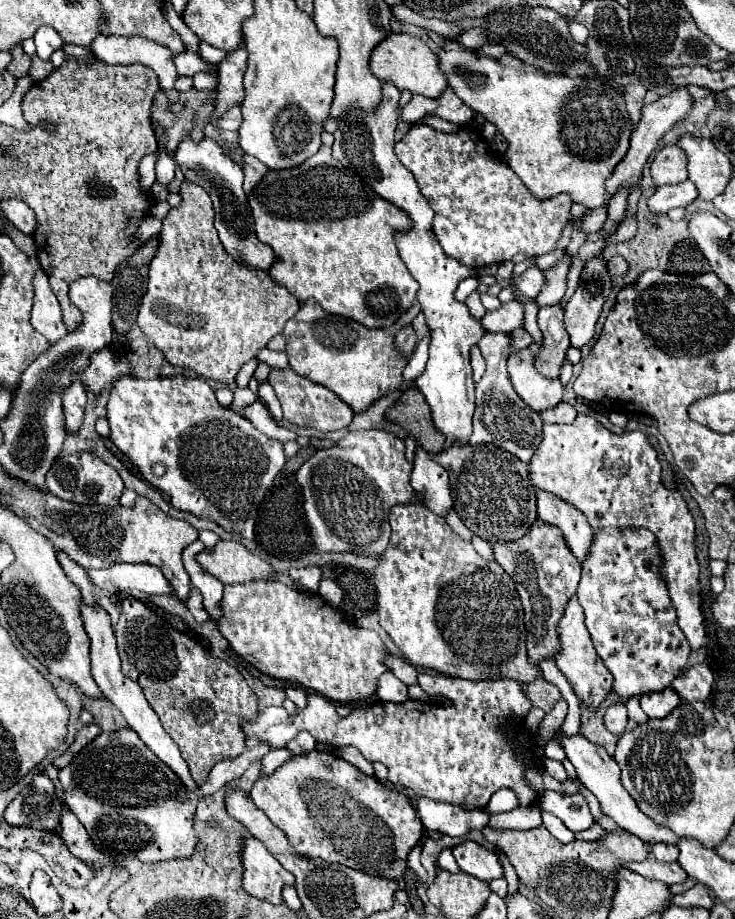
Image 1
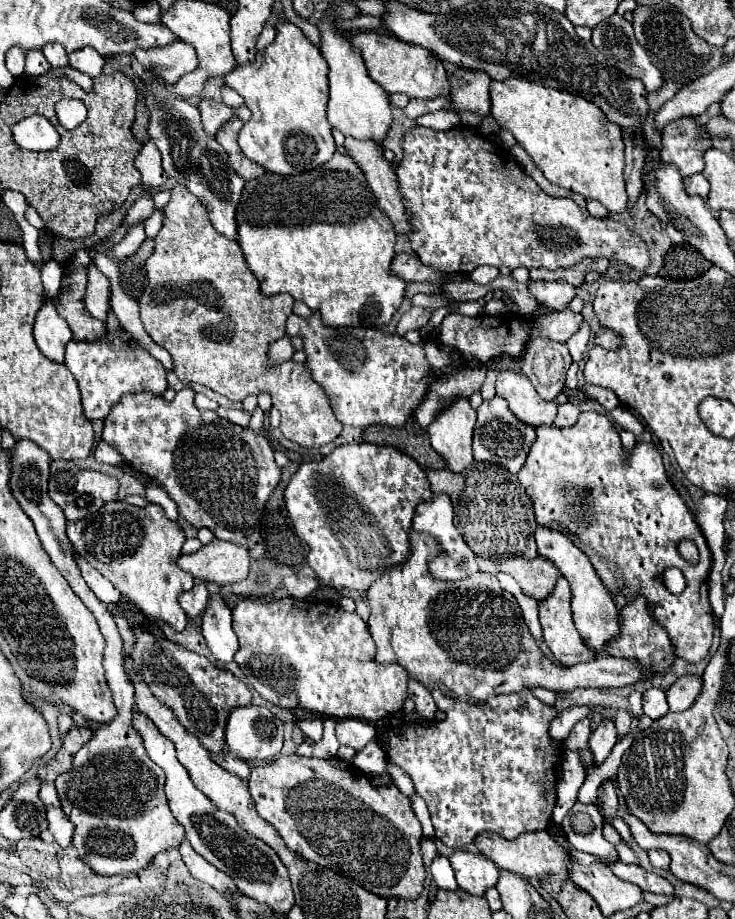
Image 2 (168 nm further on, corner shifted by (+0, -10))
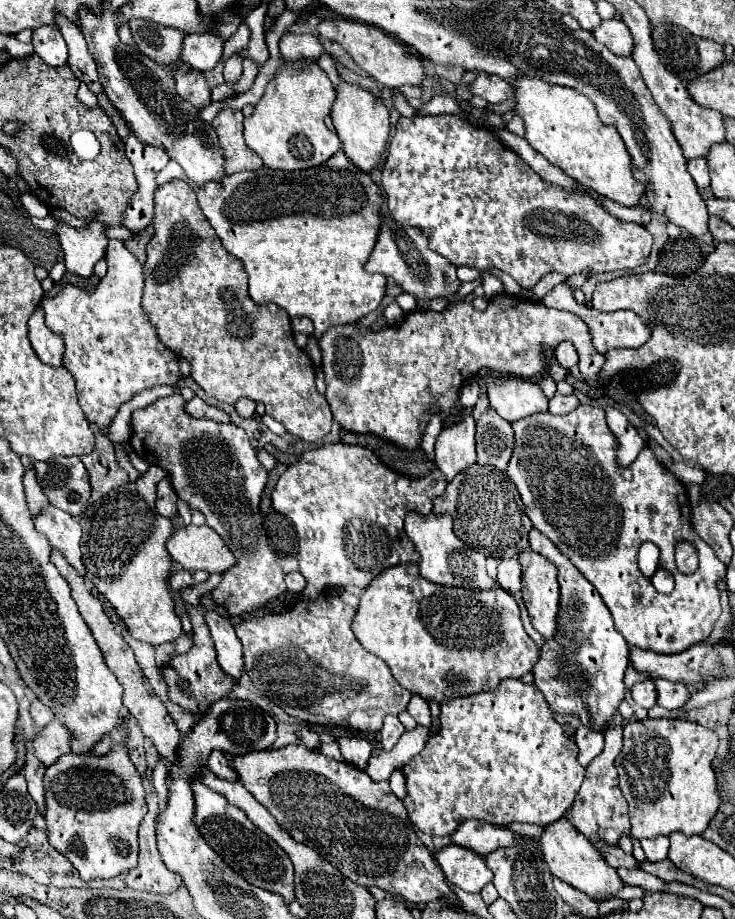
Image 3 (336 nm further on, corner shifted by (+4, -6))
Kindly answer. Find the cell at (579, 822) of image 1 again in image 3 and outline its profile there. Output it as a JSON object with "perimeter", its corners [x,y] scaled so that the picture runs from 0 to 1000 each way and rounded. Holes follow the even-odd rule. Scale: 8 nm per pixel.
{"perimeter":[[[820,918],[820,921],[815,921],[815,927],[826,936],[826,940],[831,940],[834,945],[845,945],[845,942],[850,942],[850,945],[867,945],[869,942],[869,938],[859,929],[850,929],[842,923],[829,923],[826,918]]]}

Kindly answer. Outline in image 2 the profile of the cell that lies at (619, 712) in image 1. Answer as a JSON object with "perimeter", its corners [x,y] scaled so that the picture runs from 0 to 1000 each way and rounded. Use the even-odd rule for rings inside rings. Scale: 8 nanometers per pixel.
{"perimeter":[[[820,781],[820,783],[815,786],[815,790],[804,797],[804,803],[801,803],[801,816],[807,818],[810,829],[818,831],[818,829],[829,823],[829,818],[831,818],[831,814],[834,814],[837,810],[839,810],[837,788],[834,788],[834,783]]]}

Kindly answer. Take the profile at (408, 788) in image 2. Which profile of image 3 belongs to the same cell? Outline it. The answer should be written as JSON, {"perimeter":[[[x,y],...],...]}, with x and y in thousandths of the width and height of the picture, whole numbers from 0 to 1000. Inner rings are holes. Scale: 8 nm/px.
{"perimeter":[[[527,779],[524,783],[521,783],[521,792],[518,792],[518,807],[521,807],[521,814],[524,816],[532,816],[537,810],[540,810],[540,805],[546,803],[546,799],[551,797],[551,792],[548,792],[548,788],[543,786],[543,781],[540,779]]]}

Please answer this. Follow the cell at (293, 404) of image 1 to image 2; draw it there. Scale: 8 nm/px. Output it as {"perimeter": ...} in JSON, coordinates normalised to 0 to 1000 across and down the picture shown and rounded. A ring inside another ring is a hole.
{"perimeter":[[[246,200],[233,207],[233,218],[230,218],[230,222],[224,224],[224,237],[227,237],[227,239],[224,239],[222,248],[219,248],[216,255],[211,257],[211,274],[205,276],[205,281],[203,281],[200,287],[197,287],[203,307],[200,307],[197,316],[195,316],[195,322],[189,324],[189,335],[192,335],[192,348],[195,348],[195,355],[197,355],[200,363],[203,363],[216,376],[222,376],[222,379],[233,385],[233,390],[235,390],[235,403],[238,403],[241,411],[244,411],[246,416],[252,416],[252,418],[254,418],[254,416],[276,418],[276,420],[282,420],[282,422],[287,422],[287,424],[293,424],[293,427],[309,431],[309,433],[317,435],[317,437],[328,437],[328,435],[331,435],[333,431],[339,431],[339,429],[363,427],[363,429],[371,433],[371,442],[382,448],[382,470],[385,470],[385,474],[388,474],[390,479],[404,481],[404,483],[418,485],[418,487],[431,487],[431,485],[439,485],[439,483],[453,481],[453,479],[464,472],[467,461],[456,455],[456,450],[453,450],[453,446],[450,446],[450,442],[448,442],[448,435],[445,435],[439,422],[431,420],[431,418],[423,413],[423,409],[418,407],[418,400],[415,400],[412,396],[401,396],[401,394],[388,394],[388,396],[382,396],[382,398],[377,398],[377,400],[363,400],[363,381],[366,381],[366,376],[369,376],[374,370],[380,370],[388,366],[388,348],[396,344],[396,339],[399,339],[399,329],[401,329],[401,326],[399,326],[393,320],[377,320],[377,322],[358,322],[358,320],[355,320],[355,316],[352,316],[352,305],[350,305],[347,298],[336,292],[336,285],[331,283],[331,274],[328,274],[325,266],[317,263],[317,261],[303,259],[301,255],[293,252],[293,248],[287,248],[287,242],[284,242],[284,235],[282,235],[282,226],[276,226],[276,222],[273,222],[260,209],[254,209],[254,205],[249,205]]]}

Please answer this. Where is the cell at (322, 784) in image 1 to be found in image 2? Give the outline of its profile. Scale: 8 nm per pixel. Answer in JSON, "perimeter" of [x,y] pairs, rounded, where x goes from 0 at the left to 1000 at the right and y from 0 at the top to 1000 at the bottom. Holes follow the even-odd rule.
{"perimeter":[[[382,823],[369,831],[344,836],[339,862],[347,871],[350,886],[377,901],[390,923],[420,938],[467,949],[497,968],[521,977],[567,977],[576,971],[578,945],[570,927],[573,897],[559,879],[559,871],[535,855],[507,855],[497,842],[461,825],[407,825]]]}

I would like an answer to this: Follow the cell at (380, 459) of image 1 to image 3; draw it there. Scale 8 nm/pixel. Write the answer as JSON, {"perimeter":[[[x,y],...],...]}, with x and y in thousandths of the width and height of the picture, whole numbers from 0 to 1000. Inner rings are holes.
{"perimeter":[[[437,483],[429,490],[418,490],[407,496],[407,501],[382,516],[371,531],[371,553],[382,557],[404,577],[407,583],[407,622],[415,627],[418,638],[412,642],[415,651],[434,649],[445,638],[491,638],[499,640],[502,633],[521,622],[524,618],[540,614],[570,614],[570,601],[565,592],[551,583],[551,557],[584,559],[589,553],[589,542],[603,538],[608,531],[608,522],[597,509],[592,509],[576,522],[556,522],[516,505],[516,498],[507,490],[494,485],[472,485],[472,483]]]}

